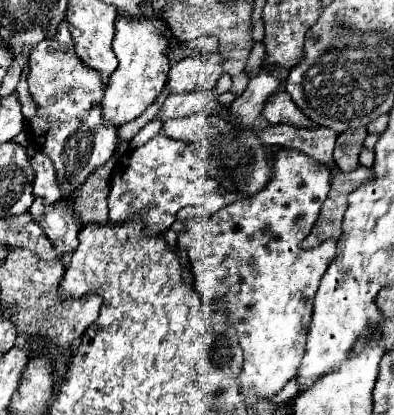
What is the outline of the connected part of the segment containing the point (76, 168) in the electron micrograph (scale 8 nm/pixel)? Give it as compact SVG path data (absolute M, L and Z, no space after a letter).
M62 22L58 26L58 36L52 40L42 40L30 50L30 74L28 74L28 86L30 96L36 104L36 116L26 122L26 132L32 138L32 142L44 152L50 154L50 160L54 162L54 170L58 174L58 186L62 200L72 200L72 194L82 188L82 184L88 180L88 176L106 164L116 150L116 134L118 128L106 126L102 122L102 96L106 86L102 86L98 72L86 68L80 58L74 52L74 42L70 38L68 24Z

